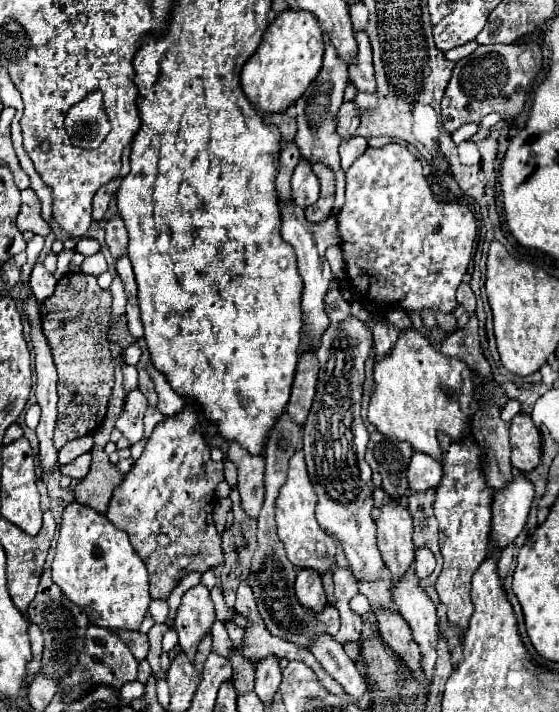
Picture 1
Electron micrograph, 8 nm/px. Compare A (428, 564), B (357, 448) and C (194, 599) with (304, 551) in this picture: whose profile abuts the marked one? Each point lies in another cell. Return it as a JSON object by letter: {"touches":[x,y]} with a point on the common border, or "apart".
{"A":"apart","B":{"touches":[316,500]},"C":"apart"}

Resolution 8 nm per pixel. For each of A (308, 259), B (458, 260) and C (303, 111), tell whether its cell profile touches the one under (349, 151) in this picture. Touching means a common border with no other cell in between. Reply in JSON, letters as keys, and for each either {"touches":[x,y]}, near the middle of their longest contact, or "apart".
{"A":"apart","B":{"touches":[357,158]},"C":{"touches":[339,158]}}

